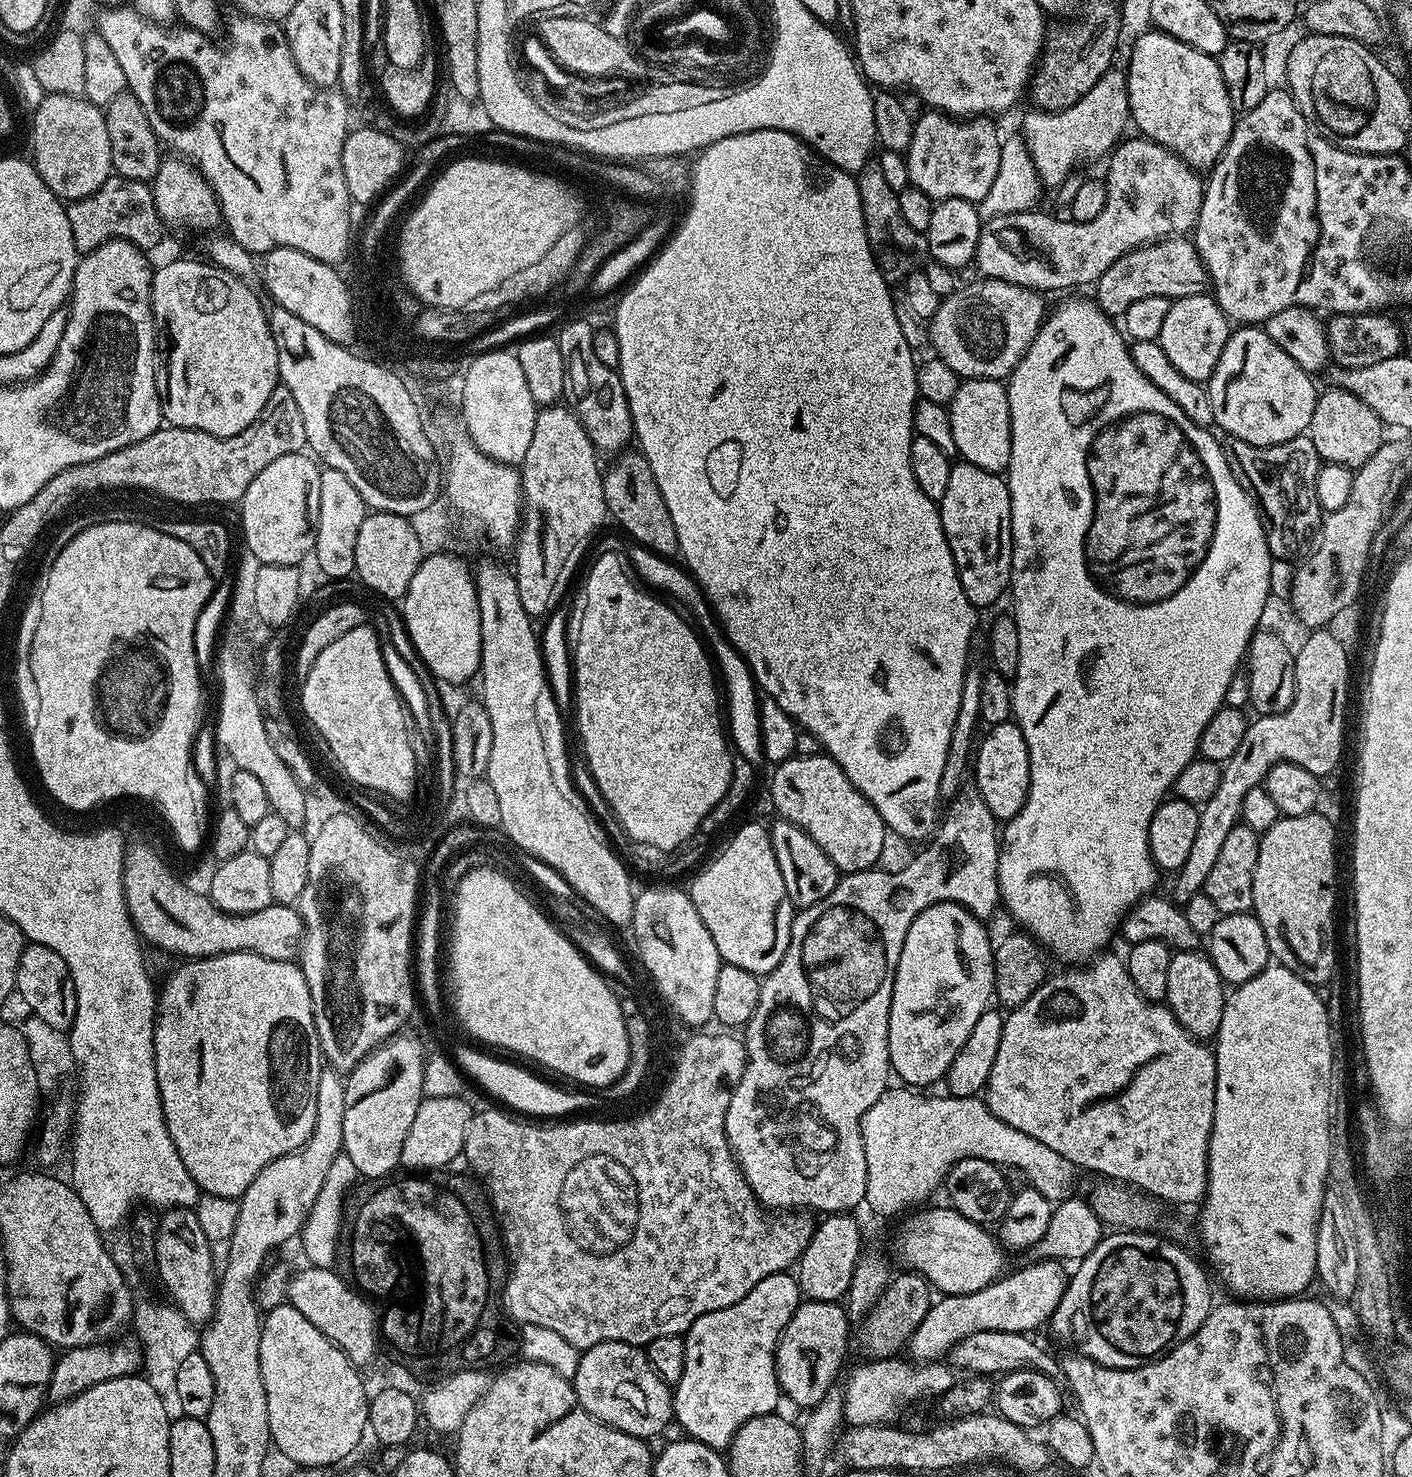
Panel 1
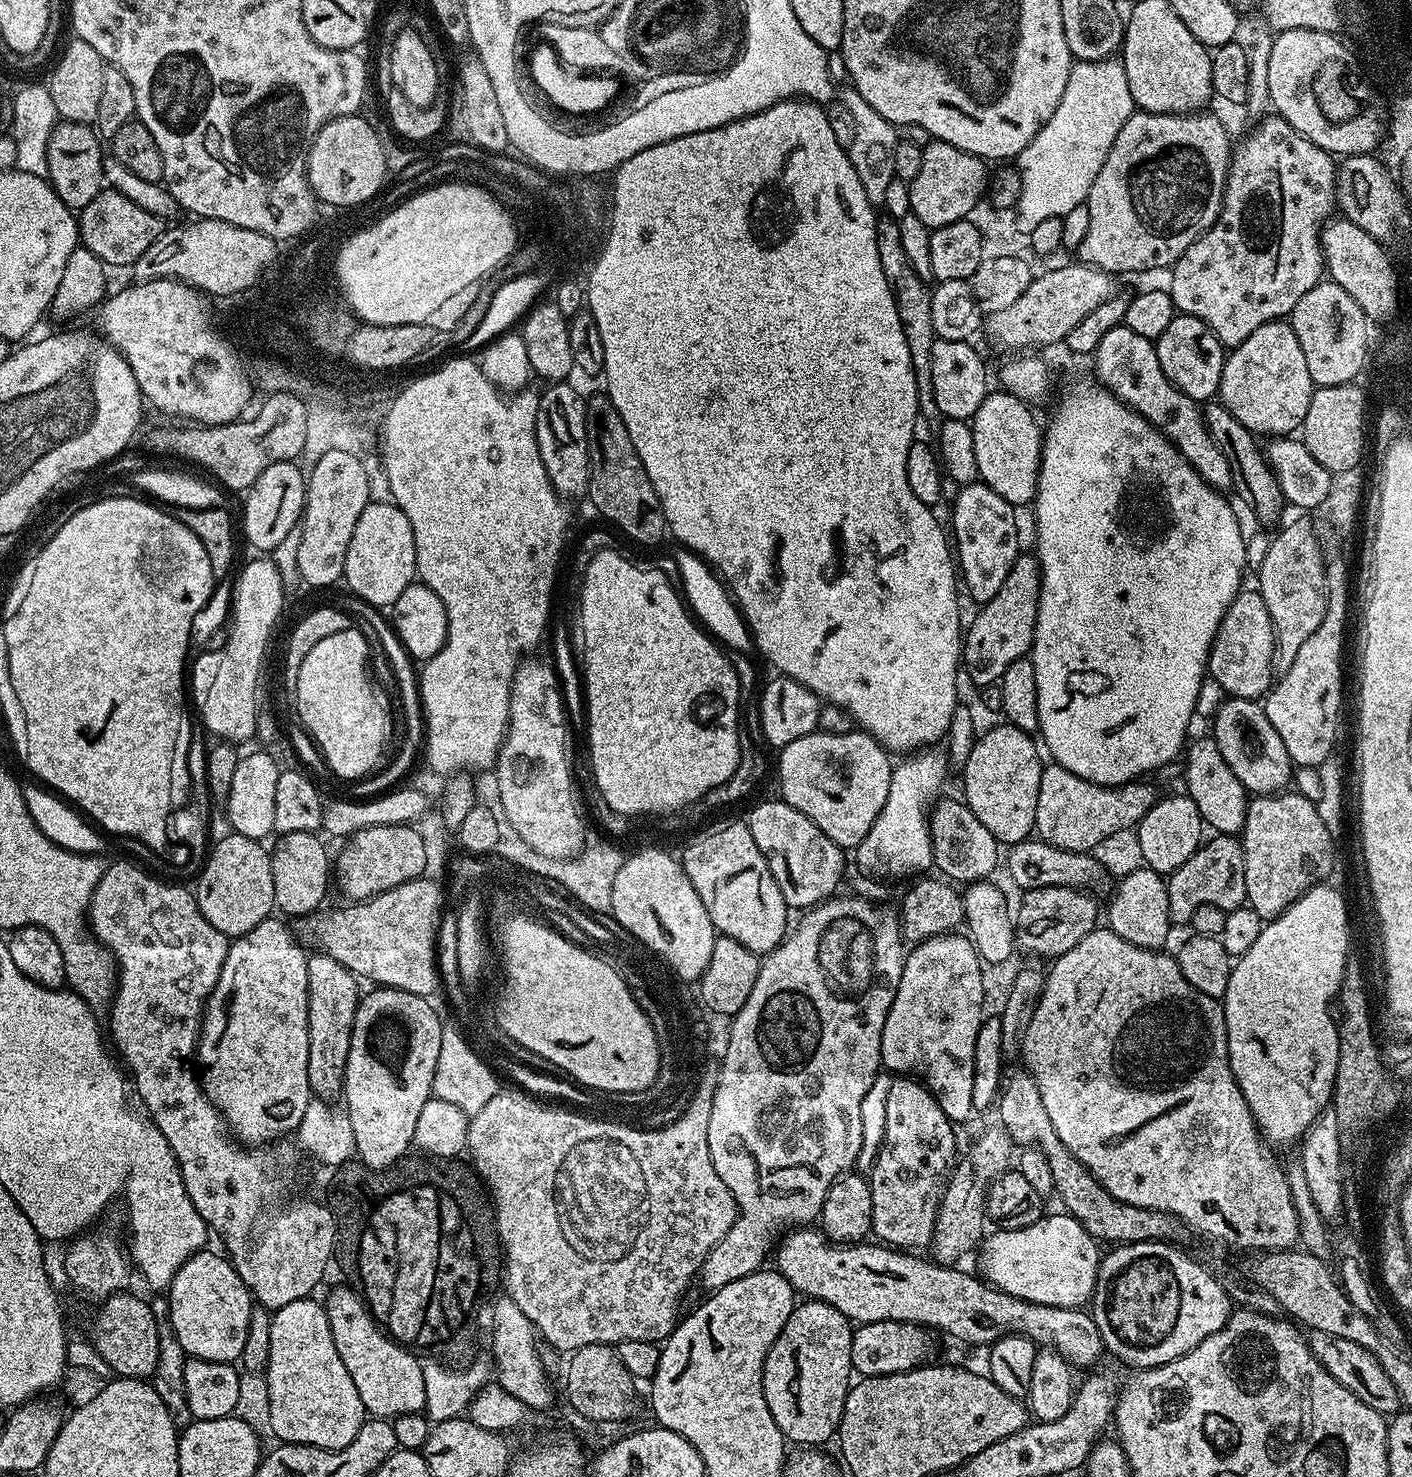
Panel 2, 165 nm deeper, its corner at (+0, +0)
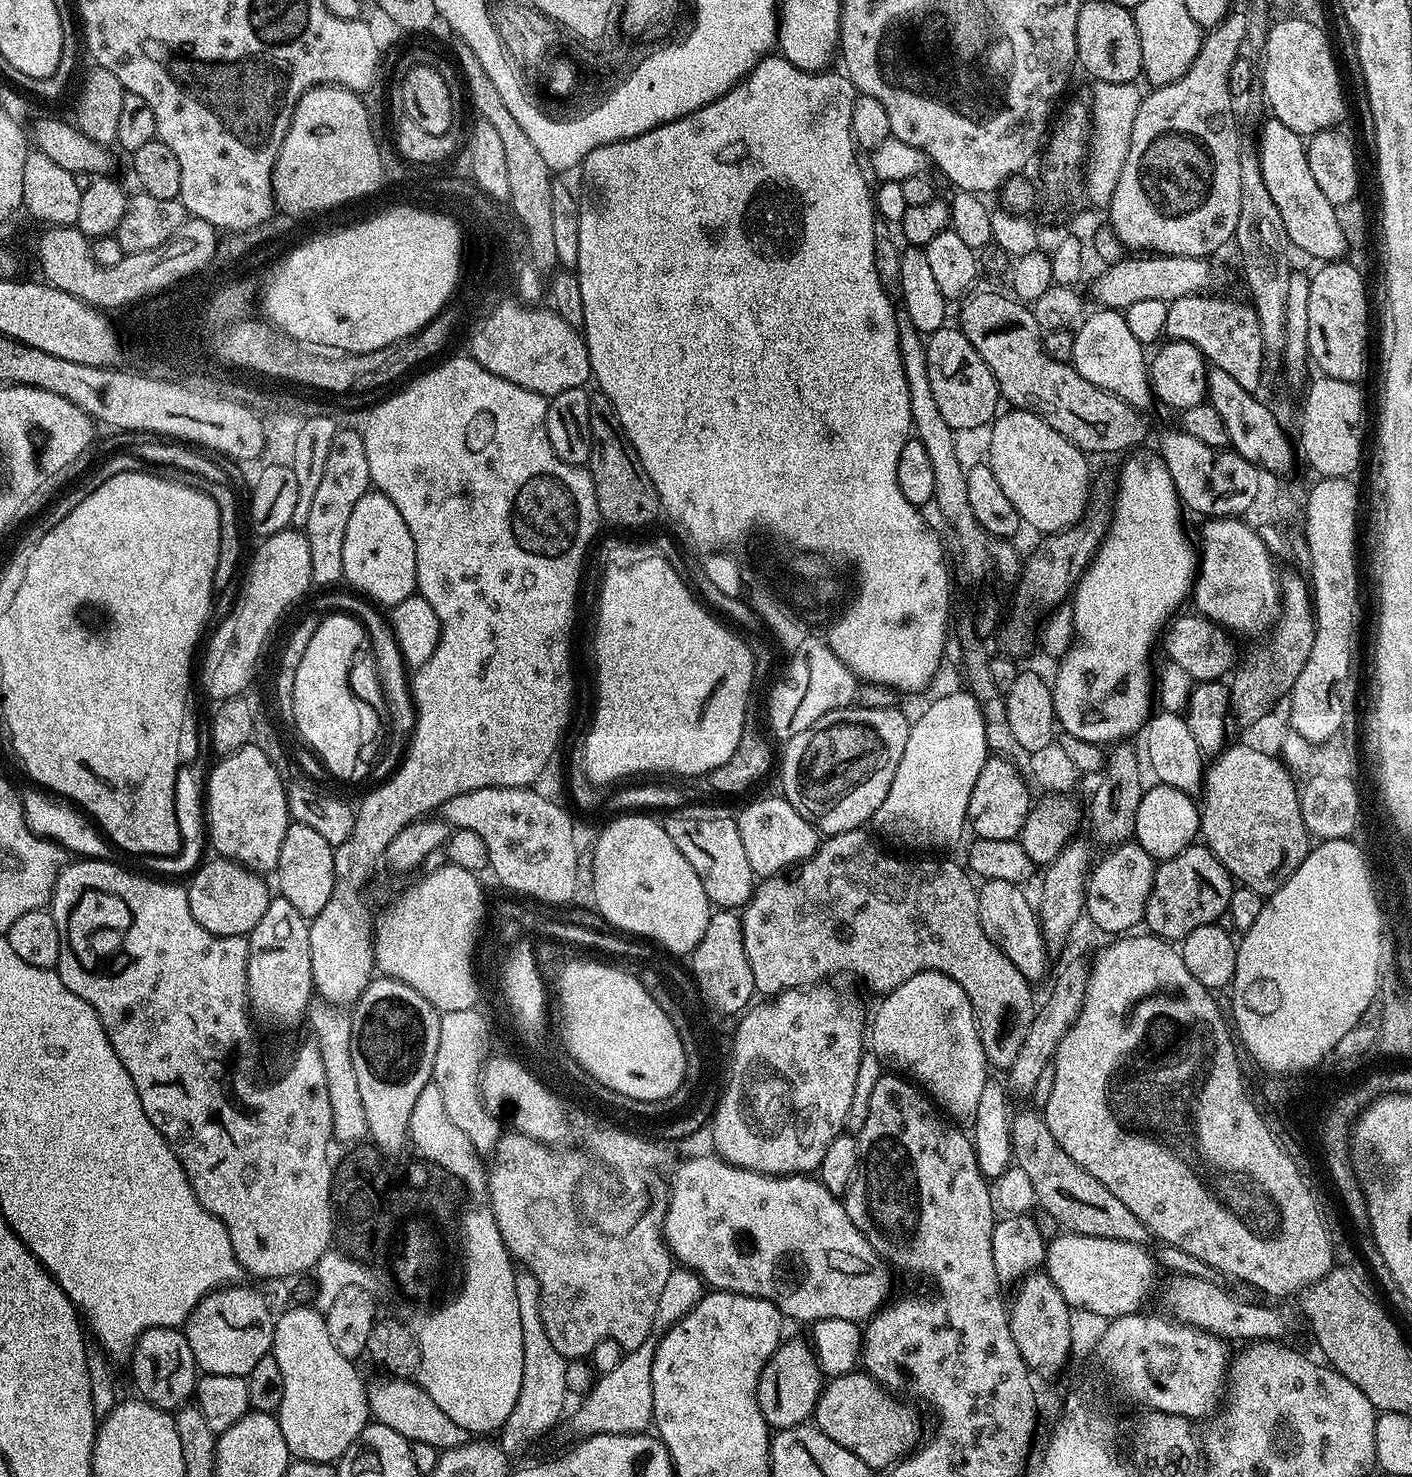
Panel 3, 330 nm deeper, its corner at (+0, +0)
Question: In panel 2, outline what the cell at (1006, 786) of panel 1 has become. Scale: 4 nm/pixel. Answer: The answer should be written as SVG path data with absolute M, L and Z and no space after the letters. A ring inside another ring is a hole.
M1007 722L999 723L1000 724L994 725L989 732L982 733L981 731L979 735L975 737L973 748L970 750L970 756L966 758L966 762L962 767L962 773L964 773L964 796L962 795L962 800L974 814L974 818L978 818L978 822L982 822L982 826L986 826L986 830L990 830L990 834L994 834L994 838L997 842L1004 846L1011 846L1016 843L1021 843L1033 835L1036 827L1036 811L1038 810L1038 786L1042 782L1044 764L1042 763L1042 759L1040 760L1041 749L1038 747L1038 744L1038 749L1036 749L1036 744L1032 741L1033 737L1029 735L1029 733L1018 730L1018 726Z

